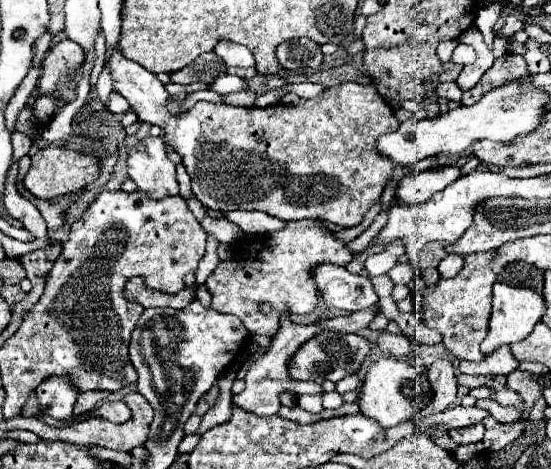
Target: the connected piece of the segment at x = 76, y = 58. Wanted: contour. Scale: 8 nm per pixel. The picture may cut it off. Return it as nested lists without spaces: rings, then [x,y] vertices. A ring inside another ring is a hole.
[[[61,40],[57,46],[51,48],[49,56],[43,60],[39,92],[59,94],[61,98],[67,98],[67,102],[73,102],[75,90],[71,90],[65,84],[67,84],[67,74],[79,64],[83,64],[83,50],[79,50],[79,44],[71,40]]]

